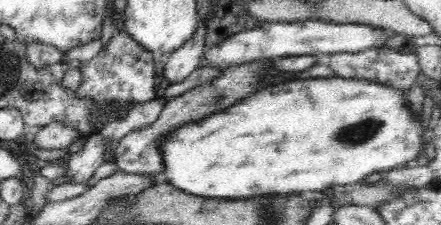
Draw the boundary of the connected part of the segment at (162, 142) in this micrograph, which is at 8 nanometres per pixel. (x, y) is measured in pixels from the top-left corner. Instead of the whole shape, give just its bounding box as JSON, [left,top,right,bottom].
[158,76,424,200]

